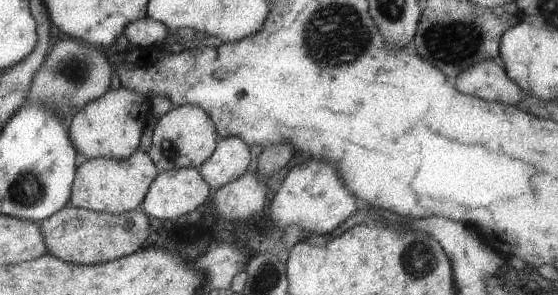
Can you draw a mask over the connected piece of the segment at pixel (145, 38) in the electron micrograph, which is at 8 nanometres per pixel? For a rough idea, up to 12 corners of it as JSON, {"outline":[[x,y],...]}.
{"outline":[[146,16],[126,24],[130,47],[144,51],[164,43],[162,22]]}

